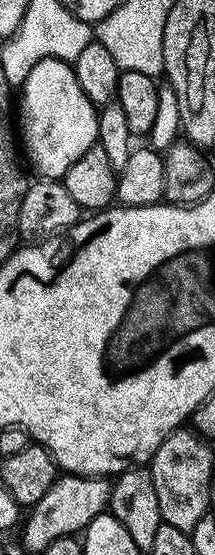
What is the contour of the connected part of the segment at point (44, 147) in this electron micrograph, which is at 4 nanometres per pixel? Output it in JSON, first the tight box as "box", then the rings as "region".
{"box":[17,57,99,179],"region":[[[56,57],[36,63],[23,80],[23,98],[17,101],[17,129],[26,160],[43,179],[61,179],[85,155],[96,148],[99,114],[97,107],[81,91],[74,68]]]}

